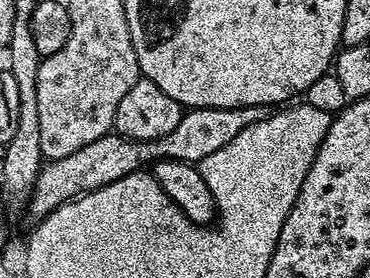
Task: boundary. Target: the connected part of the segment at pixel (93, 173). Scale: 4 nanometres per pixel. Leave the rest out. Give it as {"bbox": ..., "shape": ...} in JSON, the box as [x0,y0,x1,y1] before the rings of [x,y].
{"bbox":[27,107,270,221],"shape":[[[195,107],[182,114],[179,125],[175,125],[175,129],[167,133],[167,137],[151,141],[128,139],[116,133],[99,137],[99,141],[85,145],[71,157],[51,159],[42,166],[33,186],[33,193],[27,199],[29,211],[34,215],[34,220],[40,221],[64,203],[95,189],[103,189],[105,185],[111,185],[113,181],[148,168],[161,159],[201,165],[204,159],[209,159],[212,155],[213,158],[220,156],[224,147],[233,147],[236,139],[248,127],[256,128],[270,114],[268,107]]]}

